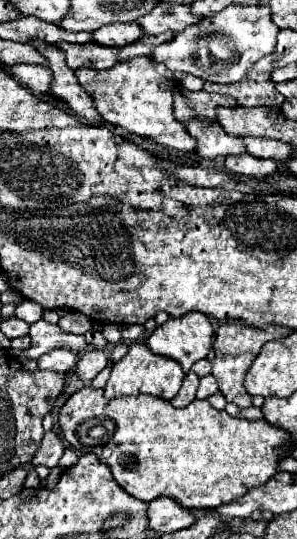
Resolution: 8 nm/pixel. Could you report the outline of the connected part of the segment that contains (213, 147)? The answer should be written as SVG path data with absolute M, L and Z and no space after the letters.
M193 118L193 122L187 122L185 128L197 140L195 152L201 158L215 158L215 156L229 156L229 154L245 152L245 144L241 142L241 138L225 134L219 122L205 122L205 120Z

